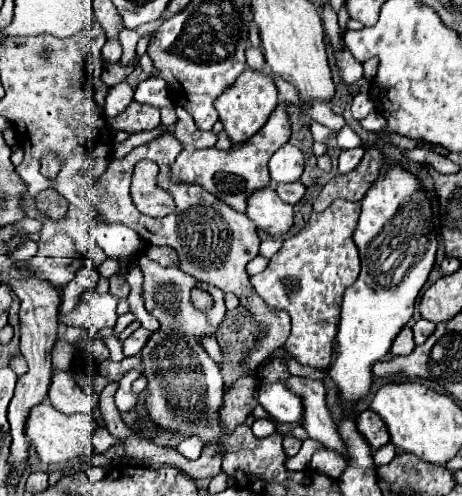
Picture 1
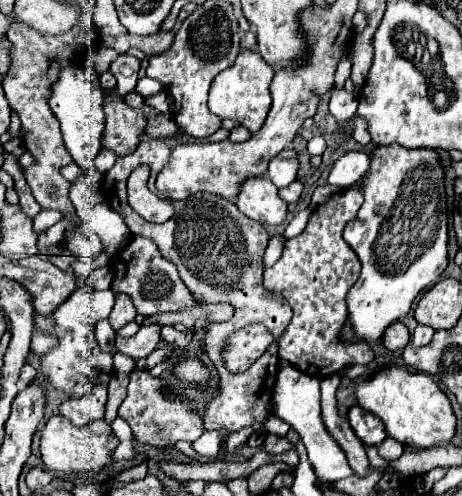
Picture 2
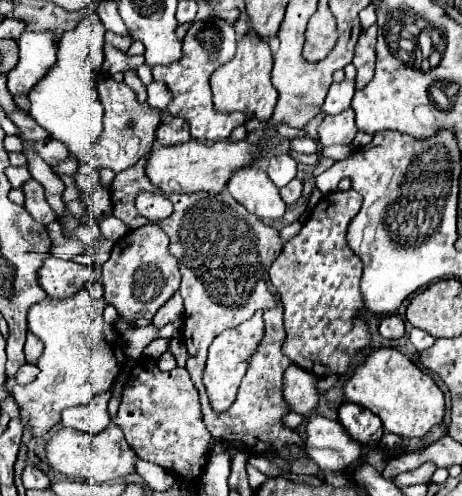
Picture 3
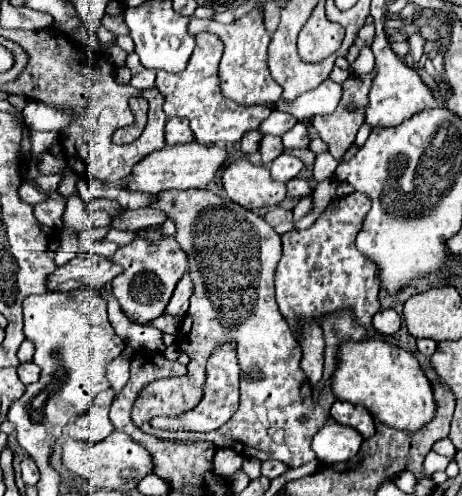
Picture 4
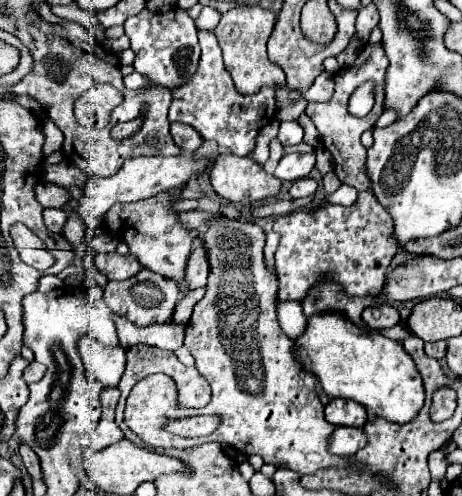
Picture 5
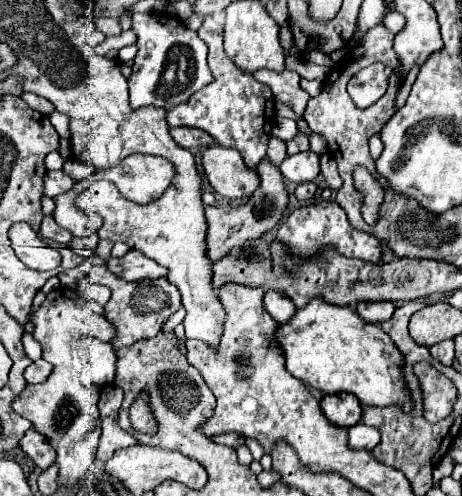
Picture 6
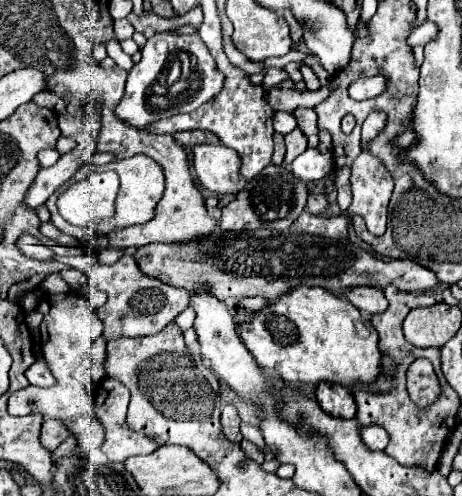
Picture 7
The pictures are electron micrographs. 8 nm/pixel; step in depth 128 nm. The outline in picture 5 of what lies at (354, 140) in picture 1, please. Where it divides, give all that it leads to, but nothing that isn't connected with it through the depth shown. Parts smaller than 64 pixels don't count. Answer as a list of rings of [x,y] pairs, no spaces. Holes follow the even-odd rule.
[[[322,72],[314,84],[302,92],[302,96],[308,100],[308,102],[318,102],[318,100],[324,100],[332,94],[332,76],[328,72]]]

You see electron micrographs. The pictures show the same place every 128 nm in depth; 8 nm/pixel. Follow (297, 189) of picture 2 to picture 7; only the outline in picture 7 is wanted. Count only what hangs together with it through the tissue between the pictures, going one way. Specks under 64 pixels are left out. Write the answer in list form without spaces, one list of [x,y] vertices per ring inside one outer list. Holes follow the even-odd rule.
[[[310,194],[308,196],[308,210],[316,216],[322,216],[328,208],[328,200],[326,200],[326,194]]]

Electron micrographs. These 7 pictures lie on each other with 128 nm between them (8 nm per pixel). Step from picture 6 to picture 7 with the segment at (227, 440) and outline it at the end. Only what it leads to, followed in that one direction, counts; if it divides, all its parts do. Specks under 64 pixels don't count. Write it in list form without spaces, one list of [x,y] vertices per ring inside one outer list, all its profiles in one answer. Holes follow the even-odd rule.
[[[224,404],[224,408],[222,408],[222,430],[228,440],[232,440],[232,442],[242,440],[240,416],[238,416],[238,410],[234,404]]]

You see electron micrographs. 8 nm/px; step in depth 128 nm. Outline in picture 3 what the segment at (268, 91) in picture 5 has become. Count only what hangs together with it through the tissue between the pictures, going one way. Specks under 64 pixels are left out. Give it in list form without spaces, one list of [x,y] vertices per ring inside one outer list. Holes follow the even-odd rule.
[[[210,18],[210,20],[198,20],[192,24],[184,38],[184,56],[180,62],[170,64],[170,66],[154,66],[152,76],[154,80],[160,80],[168,86],[172,92],[172,100],[168,102],[166,112],[172,116],[180,116],[190,122],[190,134],[194,140],[210,140],[210,142],[220,142],[228,140],[230,132],[242,124],[246,124],[250,118],[232,118],[230,114],[216,112],[214,102],[212,102],[212,92],[210,90],[210,74],[224,62],[228,62],[234,52],[236,52],[236,34],[232,24],[220,20],[220,18]]]

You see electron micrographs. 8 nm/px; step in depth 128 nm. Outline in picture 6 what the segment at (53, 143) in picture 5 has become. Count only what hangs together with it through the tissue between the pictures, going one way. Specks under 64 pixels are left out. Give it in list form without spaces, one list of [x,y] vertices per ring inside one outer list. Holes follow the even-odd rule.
[[[54,110],[50,114],[50,122],[56,128],[56,132],[58,132],[60,140],[62,140],[62,148],[64,146],[70,146],[70,130],[68,130],[70,118],[66,114],[60,114],[58,110]]]

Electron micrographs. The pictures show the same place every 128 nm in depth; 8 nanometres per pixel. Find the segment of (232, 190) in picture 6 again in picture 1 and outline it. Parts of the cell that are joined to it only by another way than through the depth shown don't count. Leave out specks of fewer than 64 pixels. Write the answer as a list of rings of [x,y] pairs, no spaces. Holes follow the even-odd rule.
[[[264,186],[254,190],[246,202],[246,216],[264,232],[278,238],[284,236],[292,226],[292,206],[282,202],[274,188]]]

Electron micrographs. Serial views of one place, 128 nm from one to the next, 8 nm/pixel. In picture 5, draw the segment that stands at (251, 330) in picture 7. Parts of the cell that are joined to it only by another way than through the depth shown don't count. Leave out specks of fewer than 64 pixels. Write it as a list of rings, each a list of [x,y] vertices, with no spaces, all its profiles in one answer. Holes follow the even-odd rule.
[[[390,304],[370,306],[364,308],[362,320],[374,330],[356,326],[340,312],[310,316],[304,334],[294,340],[294,356],[306,372],[312,372],[318,378],[330,398],[356,400],[372,416],[384,416],[396,424],[406,424],[424,404],[424,386],[412,364],[412,356],[404,352],[402,344],[376,332],[396,326],[400,322],[398,310]]]

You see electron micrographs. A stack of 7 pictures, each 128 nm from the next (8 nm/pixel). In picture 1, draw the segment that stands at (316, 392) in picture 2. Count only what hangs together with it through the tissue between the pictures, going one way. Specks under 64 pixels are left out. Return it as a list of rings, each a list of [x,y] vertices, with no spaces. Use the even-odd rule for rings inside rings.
[[[284,382],[262,384],[260,404],[278,422],[302,424],[302,414],[304,414],[302,398],[296,392],[292,392]],[[324,446],[314,452],[312,462],[310,462],[310,468],[312,468],[312,470],[316,470],[316,472],[320,472],[320,474],[324,474],[324,476],[330,476],[330,478],[334,478],[334,480],[338,480],[338,478],[344,474],[346,466],[348,466],[348,464],[346,464],[346,460],[344,460],[342,454],[334,452],[334,450],[328,450],[328,448],[324,448]]]

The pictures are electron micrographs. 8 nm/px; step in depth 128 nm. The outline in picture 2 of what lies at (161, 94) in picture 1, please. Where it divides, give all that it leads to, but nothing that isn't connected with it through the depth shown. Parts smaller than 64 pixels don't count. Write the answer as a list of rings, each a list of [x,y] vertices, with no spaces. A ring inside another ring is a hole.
[[[144,76],[144,78],[140,78],[138,80],[138,84],[136,84],[136,92],[140,94],[140,96],[152,96],[152,94],[156,94],[156,92],[160,92],[162,90],[162,86],[160,86],[160,82],[156,82],[156,80],[152,80],[152,78],[148,78],[148,76]]]

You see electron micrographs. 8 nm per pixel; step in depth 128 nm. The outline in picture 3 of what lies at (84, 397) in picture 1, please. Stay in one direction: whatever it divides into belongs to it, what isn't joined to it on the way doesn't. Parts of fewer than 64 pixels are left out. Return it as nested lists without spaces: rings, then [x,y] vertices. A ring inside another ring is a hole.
[[[104,392],[100,396],[94,396],[90,404],[68,408],[62,412],[62,426],[74,428],[86,434],[100,434],[110,426],[108,416],[108,400],[110,392]]]

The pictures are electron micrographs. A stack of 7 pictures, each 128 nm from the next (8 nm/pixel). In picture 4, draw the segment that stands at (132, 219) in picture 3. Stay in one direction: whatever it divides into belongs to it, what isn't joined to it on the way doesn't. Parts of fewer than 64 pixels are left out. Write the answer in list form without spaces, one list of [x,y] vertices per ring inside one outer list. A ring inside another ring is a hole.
[[[176,190],[176,194],[162,192],[160,200],[152,204],[154,208],[162,208],[168,212],[168,218],[176,222],[176,240],[182,246],[182,250],[188,254],[188,264],[192,272],[194,282],[194,294],[190,298],[190,312],[186,312],[182,328],[180,328],[180,350],[188,352],[190,364],[188,364],[188,376],[167,377],[154,380],[148,386],[144,386],[132,406],[132,422],[146,434],[152,434],[160,440],[170,442],[197,442],[200,440],[212,442],[214,446],[222,448],[234,448],[236,452],[244,456],[256,456],[258,460],[280,460],[288,468],[298,468],[310,460],[316,458],[314,450],[310,448],[310,442],[314,434],[326,426],[330,420],[330,414],[320,408],[314,402],[312,388],[308,382],[308,376],[300,368],[302,360],[302,348],[298,340],[292,336],[292,330],[288,328],[286,320],[282,318],[276,298],[274,298],[274,274],[282,252],[280,236],[252,210],[246,210],[238,204],[232,204],[224,200],[222,196],[208,192],[208,190]],[[236,342],[238,352],[238,364],[242,368],[242,380],[240,380],[240,408],[234,412],[234,416],[224,424],[220,430],[208,433],[190,433],[184,431],[162,432],[154,430],[150,426],[150,420],[157,416],[178,416],[182,412],[188,412],[192,406],[196,406],[204,396],[204,380],[206,380],[206,364],[210,354],[226,344]]]

